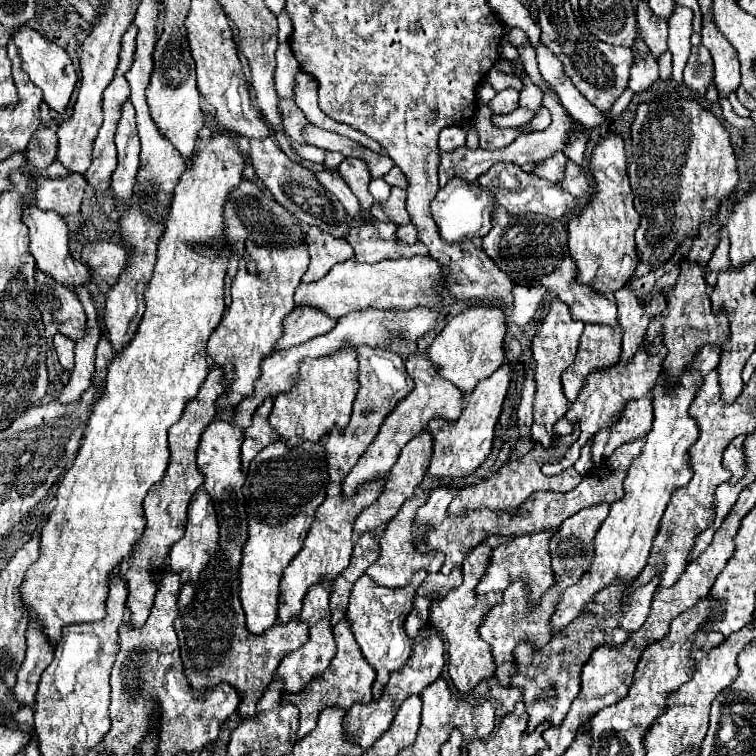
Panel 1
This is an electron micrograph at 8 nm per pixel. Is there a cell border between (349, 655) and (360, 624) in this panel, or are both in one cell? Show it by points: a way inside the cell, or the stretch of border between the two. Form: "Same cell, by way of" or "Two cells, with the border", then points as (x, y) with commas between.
Two cells, with the border (346, 618), (350, 622), (351, 631), (355, 636), (355, 641), (359, 645), (361, 653), (363, 653), (363, 657), (375, 670), (376, 677), (372, 688)

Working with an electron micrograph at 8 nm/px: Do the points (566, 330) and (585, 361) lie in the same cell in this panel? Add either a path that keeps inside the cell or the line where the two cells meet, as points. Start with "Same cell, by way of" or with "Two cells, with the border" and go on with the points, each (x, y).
Two cells, with the border (569, 404), (563, 393), (562, 376), (575, 362), (576, 352), (578, 351), (585, 325)

